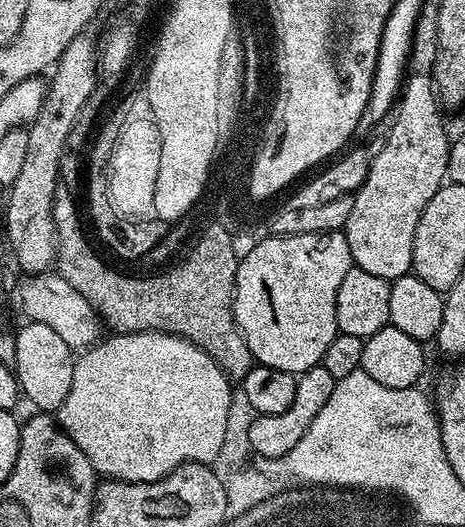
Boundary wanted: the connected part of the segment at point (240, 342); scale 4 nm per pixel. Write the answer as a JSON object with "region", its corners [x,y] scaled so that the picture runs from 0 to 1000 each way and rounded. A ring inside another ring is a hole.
{"region":[[[123,361],[112,391],[125,518],[151,533],[151,541],[159,541],[185,571],[194,571],[222,619],[241,620],[232,624],[260,636],[299,628],[355,628],[389,636],[437,662],[488,708],[492,721],[520,723],[546,694],[546,683],[499,584],[516,491],[512,474],[490,459],[482,438],[473,431],[456,431],[439,446],[439,461],[402,478],[398,499],[346,522],[310,522],[303,529],[292,522],[256,522],[245,509],[230,507],[189,463],[172,433],[163,385],[144,368],[153,370],[144,361]]]}

